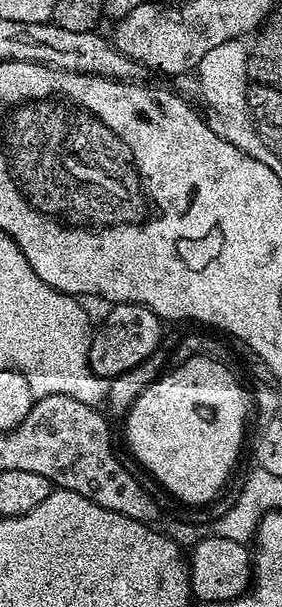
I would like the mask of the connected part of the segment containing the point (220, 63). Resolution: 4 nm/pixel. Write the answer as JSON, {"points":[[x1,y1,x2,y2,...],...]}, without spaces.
{"points":[[242,40,226,41,221,47,213,47,213,51,205,54,197,70,199,89,203,92,203,101,223,120,222,132,239,149,245,150,250,157,262,158,265,153,265,142,255,129,249,111,247,91,249,78,247,75,248,46]]}

